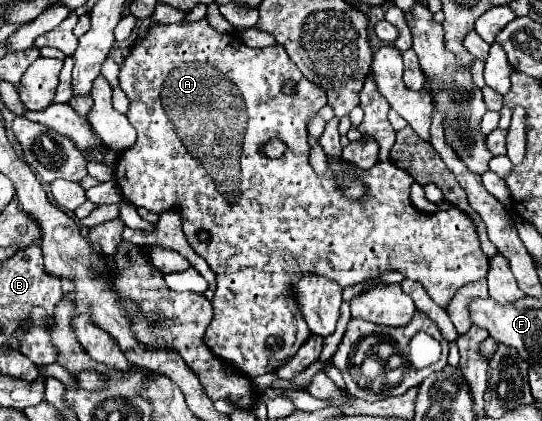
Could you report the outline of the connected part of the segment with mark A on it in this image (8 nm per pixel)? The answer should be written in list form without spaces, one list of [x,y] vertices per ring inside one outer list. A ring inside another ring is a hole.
[[[202,17],[200,21],[180,21],[180,23],[172,23],[172,25],[156,23],[146,31],[144,39],[138,41],[132,47],[132,51],[128,53],[128,57],[122,61],[122,65],[120,65],[120,87],[130,99],[130,111],[128,111],[126,117],[132,123],[132,127],[138,131],[138,139],[134,143],[134,147],[120,153],[118,163],[116,163],[116,173],[114,173],[116,183],[122,189],[124,199],[128,199],[128,203],[132,203],[136,207],[146,207],[146,209],[150,209],[154,213],[162,213],[162,211],[172,209],[172,207],[178,207],[182,211],[182,229],[184,229],[184,235],[186,235],[188,243],[194,247],[194,251],[200,257],[206,259],[206,263],[210,265],[210,269],[216,273],[216,279],[218,279],[218,287],[216,287],[214,299],[212,299],[214,319],[212,319],[212,323],[208,325],[208,329],[204,333],[206,347],[214,355],[218,355],[218,357],[226,359],[228,363],[232,363],[238,371],[242,371],[250,379],[260,377],[264,373],[270,373],[270,371],[286,365],[296,355],[296,351],[302,347],[302,343],[310,337],[310,329],[308,329],[308,325],[306,325],[306,321],[304,321],[304,317],[302,317],[302,313],[300,313],[300,309],[298,309],[298,305],[296,305],[296,301],[292,297],[292,283],[298,279],[300,273],[318,273],[318,275],[334,279],[342,287],[346,287],[346,285],[354,285],[354,283],[360,283],[364,279],[370,279],[370,277],[376,277],[376,275],[380,275],[380,273],[384,273],[388,269],[398,269],[408,279],[420,281],[424,285],[424,289],[428,291],[428,295],[434,299],[434,303],[438,303],[440,307],[446,307],[448,301],[452,299],[452,295],[456,293],[456,289],[460,289],[464,283],[486,277],[488,257],[480,249],[480,241],[478,241],[472,219],[466,213],[462,213],[458,207],[450,207],[450,209],[438,211],[438,213],[420,213],[418,209],[414,209],[414,205],[410,201],[412,177],[406,171],[392,165],[390,161],[376,163],[368,171],[358,169],[358,167],[352,165],[352,171],[368,187],[368,195],[358,199],[358,201],[352,201],[352,199],[344,197],[340,187],[336,185],[336,175],[346,169],[342,163],[330,161],[328,171],[324,175],[316,175],[312,171],[312,167],[308,165],[310,147],[308,147],[308,141],[306,141],[306,125],[326,105],[326,95],[322,93],[322,89],[318,89],[314,83],[310,83],[302,75],[302,71],[296,69],[296,65],[290,61],[290,57],[286,55],[282,45],[272,45],[272,47],[264,47],[264,49],[246,47],[244,41],[238,35],[234,35],[234,33],[218,33],[208,23],[206,17]],[[286,81],[296,81],[294,95],[284,93],[284,83]],[[274,137],[284,141],[288,145],[288,151],[278,159],[268,159],[268,157],[260,155],[258,149],[260,149],[260,145],[264,145],[266,141],[270,141]],[[202,229],[206,229],[206,233],[210,235],[208,241],[198,241],[196,233],[200,233]]]

